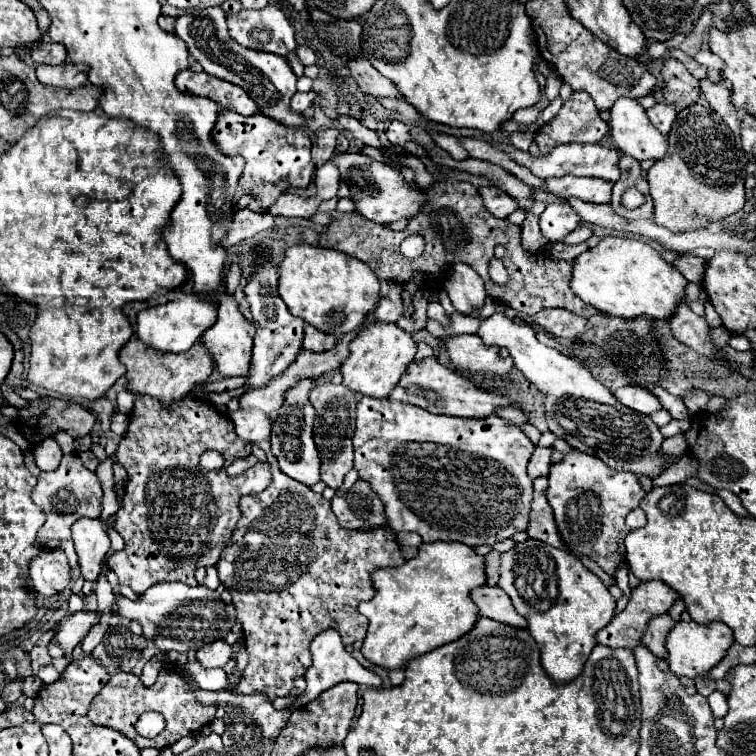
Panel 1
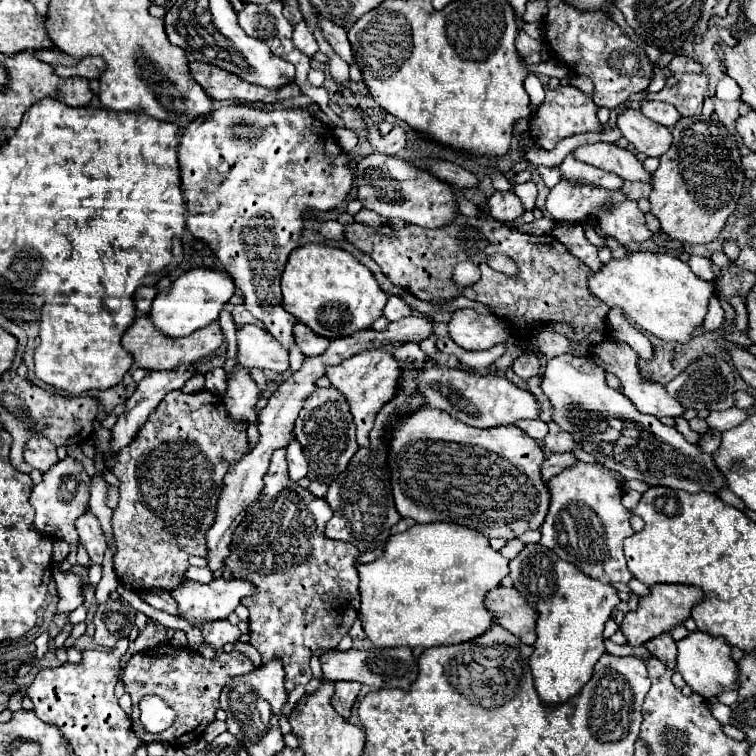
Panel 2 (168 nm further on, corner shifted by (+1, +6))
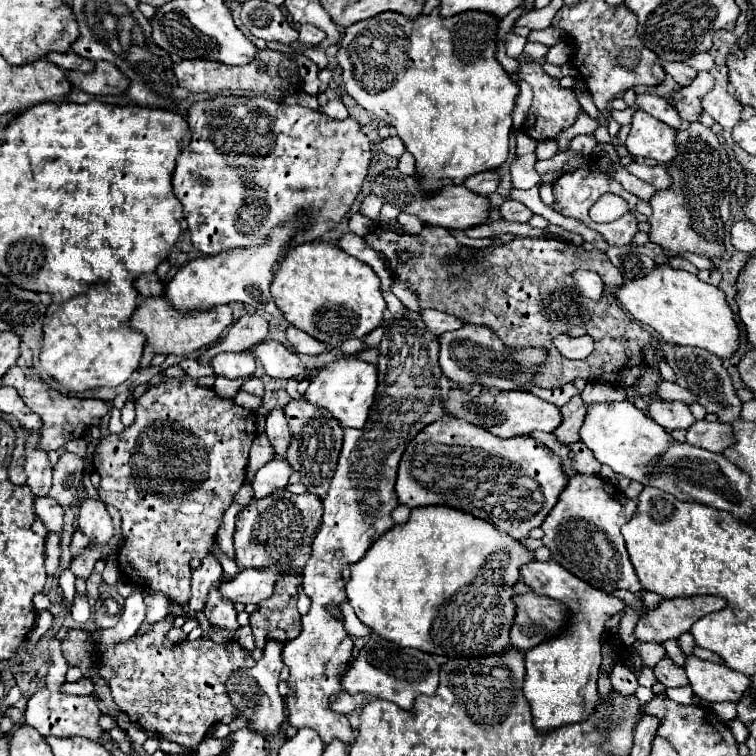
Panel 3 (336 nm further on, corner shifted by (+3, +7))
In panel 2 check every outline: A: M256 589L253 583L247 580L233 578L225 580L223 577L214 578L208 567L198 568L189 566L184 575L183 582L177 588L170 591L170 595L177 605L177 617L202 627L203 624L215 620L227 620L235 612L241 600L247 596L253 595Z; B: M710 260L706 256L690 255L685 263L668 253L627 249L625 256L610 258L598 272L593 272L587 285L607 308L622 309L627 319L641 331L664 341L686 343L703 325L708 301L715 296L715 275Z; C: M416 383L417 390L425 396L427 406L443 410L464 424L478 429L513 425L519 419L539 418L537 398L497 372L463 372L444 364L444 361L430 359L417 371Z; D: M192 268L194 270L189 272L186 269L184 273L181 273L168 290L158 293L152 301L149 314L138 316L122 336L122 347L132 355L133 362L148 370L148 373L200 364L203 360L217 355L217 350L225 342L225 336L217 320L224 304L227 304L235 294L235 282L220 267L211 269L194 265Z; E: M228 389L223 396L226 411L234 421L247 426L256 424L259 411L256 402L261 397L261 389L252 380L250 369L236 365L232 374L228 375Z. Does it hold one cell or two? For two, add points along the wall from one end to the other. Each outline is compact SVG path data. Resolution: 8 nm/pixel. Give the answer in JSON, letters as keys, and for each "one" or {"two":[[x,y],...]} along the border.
{"A":{"two":[[214,579],[205,583],[193,579],[185,579],[183,581]]},"B":{"two":[[688,263],[687,265],[700,278],[712,281]]},"C":"one","D":{"two":[[147,315],[151,323],[159,331],[172,338],[182,337],[212,322],[216,323]]},"E":"one"}

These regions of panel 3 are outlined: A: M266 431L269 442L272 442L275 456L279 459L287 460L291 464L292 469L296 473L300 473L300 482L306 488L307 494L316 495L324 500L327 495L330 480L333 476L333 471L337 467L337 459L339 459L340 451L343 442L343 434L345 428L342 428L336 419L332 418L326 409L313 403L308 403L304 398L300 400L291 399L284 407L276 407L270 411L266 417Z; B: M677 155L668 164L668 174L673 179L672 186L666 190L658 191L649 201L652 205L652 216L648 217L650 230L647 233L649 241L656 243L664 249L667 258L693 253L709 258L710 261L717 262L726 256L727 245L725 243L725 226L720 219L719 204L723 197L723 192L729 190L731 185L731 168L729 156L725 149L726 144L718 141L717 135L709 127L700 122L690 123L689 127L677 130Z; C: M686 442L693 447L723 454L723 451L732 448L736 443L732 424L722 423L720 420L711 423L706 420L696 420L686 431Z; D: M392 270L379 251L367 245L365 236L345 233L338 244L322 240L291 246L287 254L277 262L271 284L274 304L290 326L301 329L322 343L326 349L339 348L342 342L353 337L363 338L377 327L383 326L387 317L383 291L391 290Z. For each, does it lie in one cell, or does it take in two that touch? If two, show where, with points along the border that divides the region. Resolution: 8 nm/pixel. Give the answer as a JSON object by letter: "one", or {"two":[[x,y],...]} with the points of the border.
{"A":{"two":[[283,407],[288,426],[289,443],[282,458]]},"B":"one","C":"one","D":{"two":[[338,243],[340,247],[365,262],[375,272],[380,281],[380,289],[382,291]]}}

